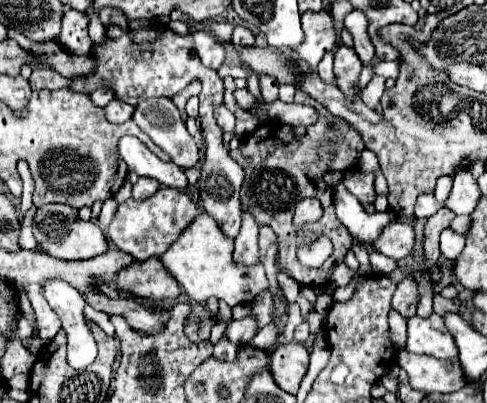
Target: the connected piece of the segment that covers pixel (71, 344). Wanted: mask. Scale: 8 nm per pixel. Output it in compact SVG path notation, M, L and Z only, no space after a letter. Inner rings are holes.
M50 281L44 287L44 295L50 307L62 321L62 329L68 335L68 363L70 367L82 371L98 355L96 341L92 337L88 319L84 317L86 301L84 297L70 287L66 281Z

